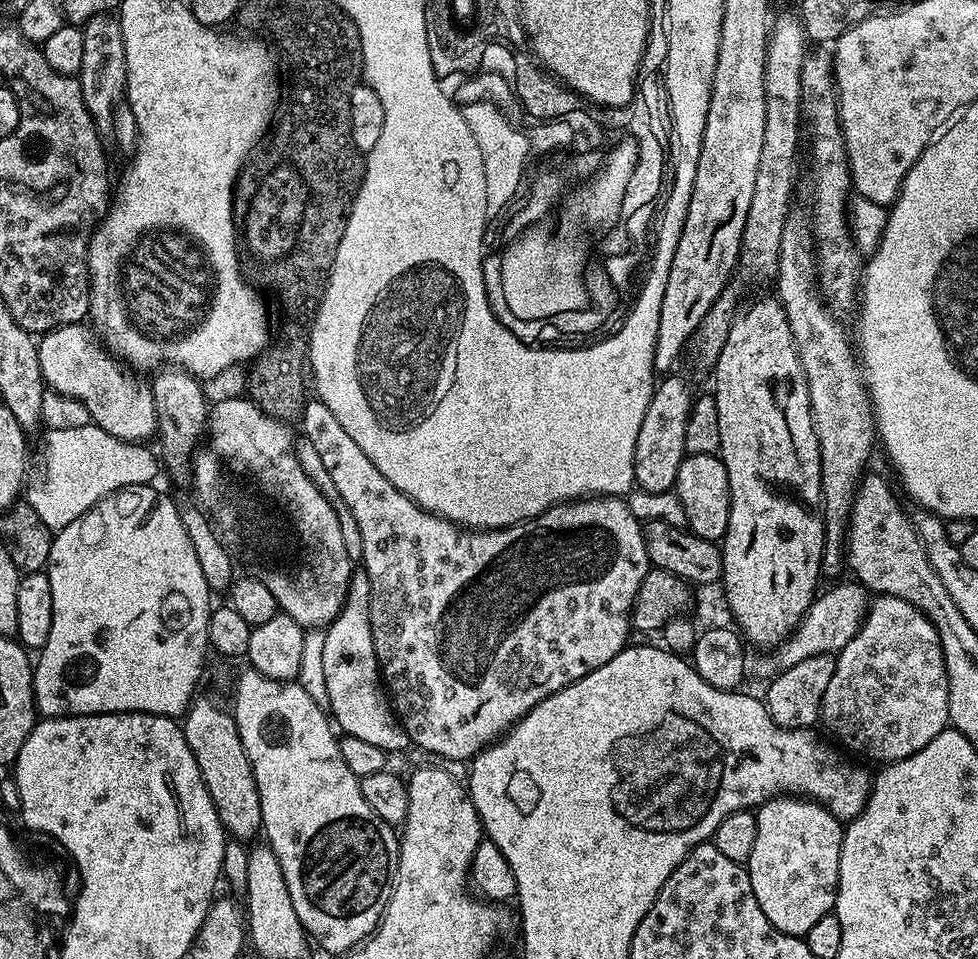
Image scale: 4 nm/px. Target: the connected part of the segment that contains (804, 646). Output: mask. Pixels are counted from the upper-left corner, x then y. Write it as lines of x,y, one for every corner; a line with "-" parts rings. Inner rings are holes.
851,583
840,584
829,592
821,591
813,599
812,605
808,607
808,613
801,618
799,626
793,630
788,639
776,645
771,654
760,654
756,660
757,674
772,678
785,672
790,666
798,666
798,662
814,654
839,653
840,649
846,646
846,642
854,638
854,634
864,623
864,613
867,612
870,603
869,593
859,583

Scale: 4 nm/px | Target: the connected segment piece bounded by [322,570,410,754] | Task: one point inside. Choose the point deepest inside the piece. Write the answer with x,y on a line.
359,704

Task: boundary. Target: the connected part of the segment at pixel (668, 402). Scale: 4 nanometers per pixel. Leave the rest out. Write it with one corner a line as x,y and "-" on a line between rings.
668,374
655,385
650,406
646,406
646,418
638,430
638,442
634,442
634,478
635,487
641,492
662,494
675,489
678,478
678,466
682,466
684,457
684,439
686,422
692,413
694,391
677,374

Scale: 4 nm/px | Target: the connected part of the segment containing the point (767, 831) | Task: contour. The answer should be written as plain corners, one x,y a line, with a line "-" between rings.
791,794
767,800
755,814
758,834
746,865
754,898
775,928
791,936
807,937
810,926
835,909
844,828
829,808

